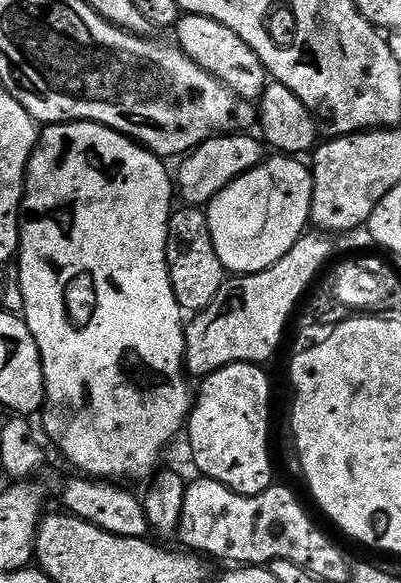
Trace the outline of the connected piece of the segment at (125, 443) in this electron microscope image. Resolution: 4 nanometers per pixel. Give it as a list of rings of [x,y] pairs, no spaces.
[[[72,121],[70,123],[60,123],[57,125],[48,125],[42,130],[40,139],[35,145],[33,155],[27,164],[27,182],[23,184],[23,204],[19,210],[19,252],[17,262],[19,261],[19,293],[23,296],[23,309],[21,316],[26,321],[29,331],[33,331],[33,339],[37,339],[37,347],[41,351],[43,360],[43,374],[45,375],[45,399],[41,410],[43,417],[43,429],[47,432],[47,437],[63,452],[63,457],[71,465],[76,465],[80,469],[80,474],[86,475],[91,479],[122,479],[127,481],[146,482],[160,468],[159,460],[163,457],[163,448],[174,439],[175,436],[184,432],[187,419],[191,415],[191,406],[193,404],[193,385],[189,380],[189,374],[185,368],[183,356],[185,355],[185,310],[177,303],[173,295],[173,287],[169,279],[169,267],[167,266],[167,232],[173,212],[171,205],[171,187],[173,191],[173,177],[167,174],[167,169],[162,160],[156,157],[150,149],[143,148],[137,141],[126,137],[124,133],[118,133],[112,129],[106,129],[103,125],[96,125],[94,121]]]

